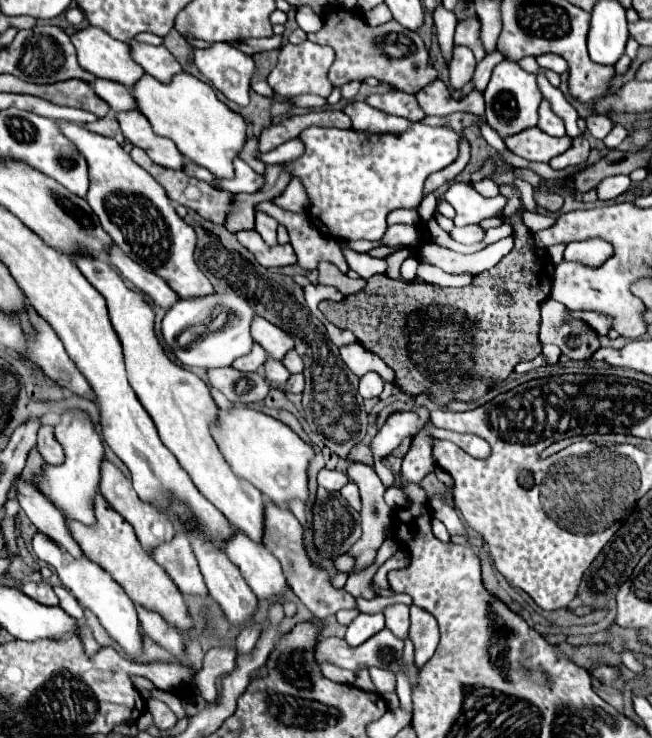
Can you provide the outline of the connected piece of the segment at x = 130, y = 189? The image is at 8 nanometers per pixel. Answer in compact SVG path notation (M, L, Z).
M68 121L60 123L60 129L88 161L90 191L86 199L112 241L140 267L162 277L180 297L210 295L214 287L194 261L196 233L182 217L178 217L166 191L152 179L152 175L136 165L114 139Z

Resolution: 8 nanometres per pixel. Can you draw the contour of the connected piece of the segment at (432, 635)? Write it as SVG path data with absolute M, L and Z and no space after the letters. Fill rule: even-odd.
M410 605L410 639L414 643L416 665L424 665L438 647L438 623L416 605Z

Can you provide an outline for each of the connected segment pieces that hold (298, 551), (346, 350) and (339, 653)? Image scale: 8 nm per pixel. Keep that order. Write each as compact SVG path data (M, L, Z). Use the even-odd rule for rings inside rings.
M270 499L264 501L264 537L262 537L262 543L280 561L288 585L300 597L300 601L312 611L312 615L316 619L324 621L326 617L338 613L340 609L354 609L356 607L356 599L352 595L348 595L344 589L340 589L340 591L334 589L330 579L328 579L328 573L310 563L310 559L304 551L304 543L302 543L302 527L300 527L298 519L292 515L292 511L274 505Z
M350 343L350 345L340 347L340 355L342 355L344 363L352 369L354 375L362 377L362 375L374 371L374 373L378 373L384 381L392 383L394 371L392 371L378 355L372 355L370 351L364 351L364 347L362 347L360 343Z
M384 629L360 647L348 647L346 641L338 637L320 637L316 647L316 659L318 663L332 661L334 665L350 671L380 667L398 673L402 667L402 651L404 641L392 635L392 631Z

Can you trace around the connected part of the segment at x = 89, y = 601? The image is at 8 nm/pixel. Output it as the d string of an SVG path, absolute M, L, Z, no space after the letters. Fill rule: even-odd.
M36 533L32 537L32 547L34 553L40 561L48 563L60 577L62 585L72 591L72 595L80 601L82 607L90 609L102 623L102 627L110 633L110 637L128 653L128 655L138 655L140 653L140 623L136 619L136 607L132 603L132 599L126 595L126 591L112 579L112 575L108 575L98 563L86 559L86 557L72 557L68 555L68 551L64 547L60 547L58 543L52 543L52 539L48 539L44 533Z

